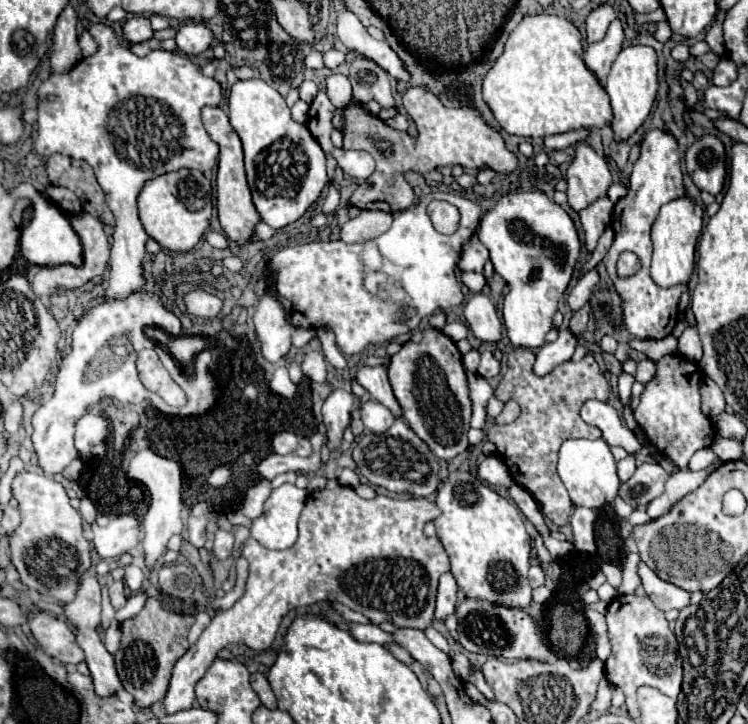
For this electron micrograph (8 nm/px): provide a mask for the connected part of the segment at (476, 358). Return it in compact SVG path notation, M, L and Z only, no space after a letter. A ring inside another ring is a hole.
M470 350L468 354L462 356L462 364L468 372L474 372L476 374L476 368L478 368L478 362L480 362L480 354L476 350Z

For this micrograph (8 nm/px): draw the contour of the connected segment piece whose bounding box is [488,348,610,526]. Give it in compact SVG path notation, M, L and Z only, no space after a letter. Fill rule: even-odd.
M514 348L508 354L508 372L496 386L496 398L498 400L514 400L520 406L520 416L506 426L494 424L488 432L488 440L496 444L498 454L504 456L506 466L514 480L524 486L536 502L542 502L540 510L554 510L554 524L564 526L572 514L572 502L568 498L568 492L558 478L556 472L556 460L558 450L564 440L568 438L600 438L602 432L594 426L588 426L578 410L580 406L590 400L608 400L610 384L602 376L594 356L584 356L580 362L564 362L560 364L552 374L538 378L532 372L534 366L534 352L526 348Z

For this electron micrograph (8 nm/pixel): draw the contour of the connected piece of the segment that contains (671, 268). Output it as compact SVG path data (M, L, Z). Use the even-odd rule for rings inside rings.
M678 198L662 206L658 218L652 224L652 280L660 288L672 288L678 284L688 284L694 272L694 252L696 242L702 230L702 208L696 206L690 198Z

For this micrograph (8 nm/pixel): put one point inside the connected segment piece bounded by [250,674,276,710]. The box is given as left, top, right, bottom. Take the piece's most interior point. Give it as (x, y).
(259, 683)

